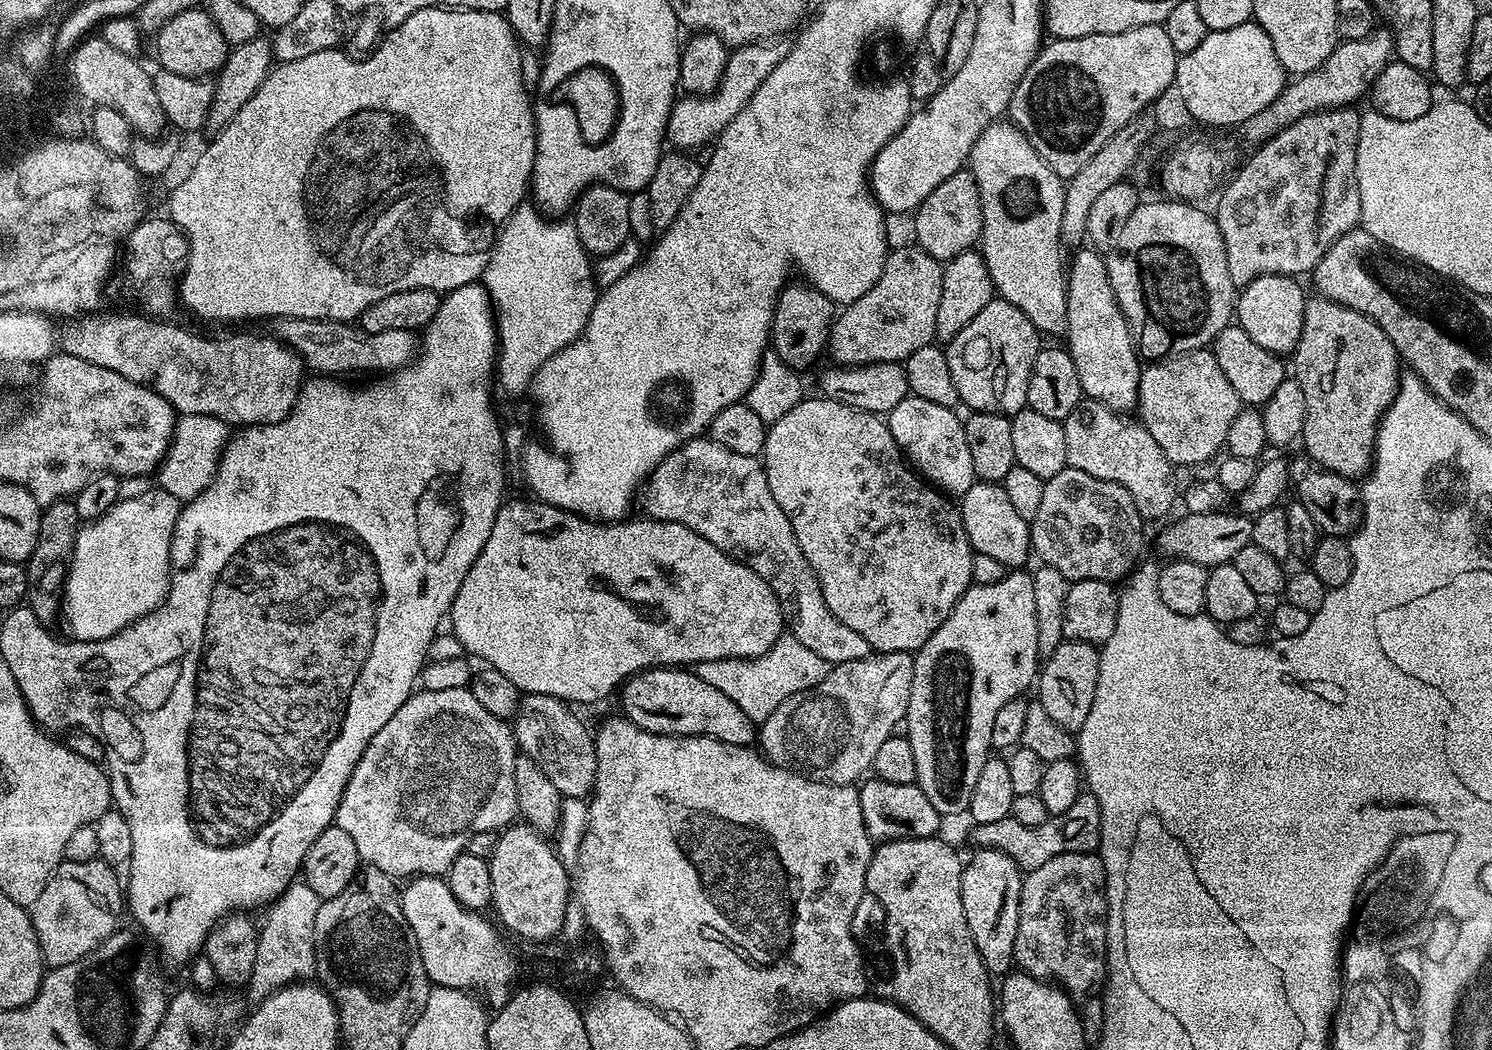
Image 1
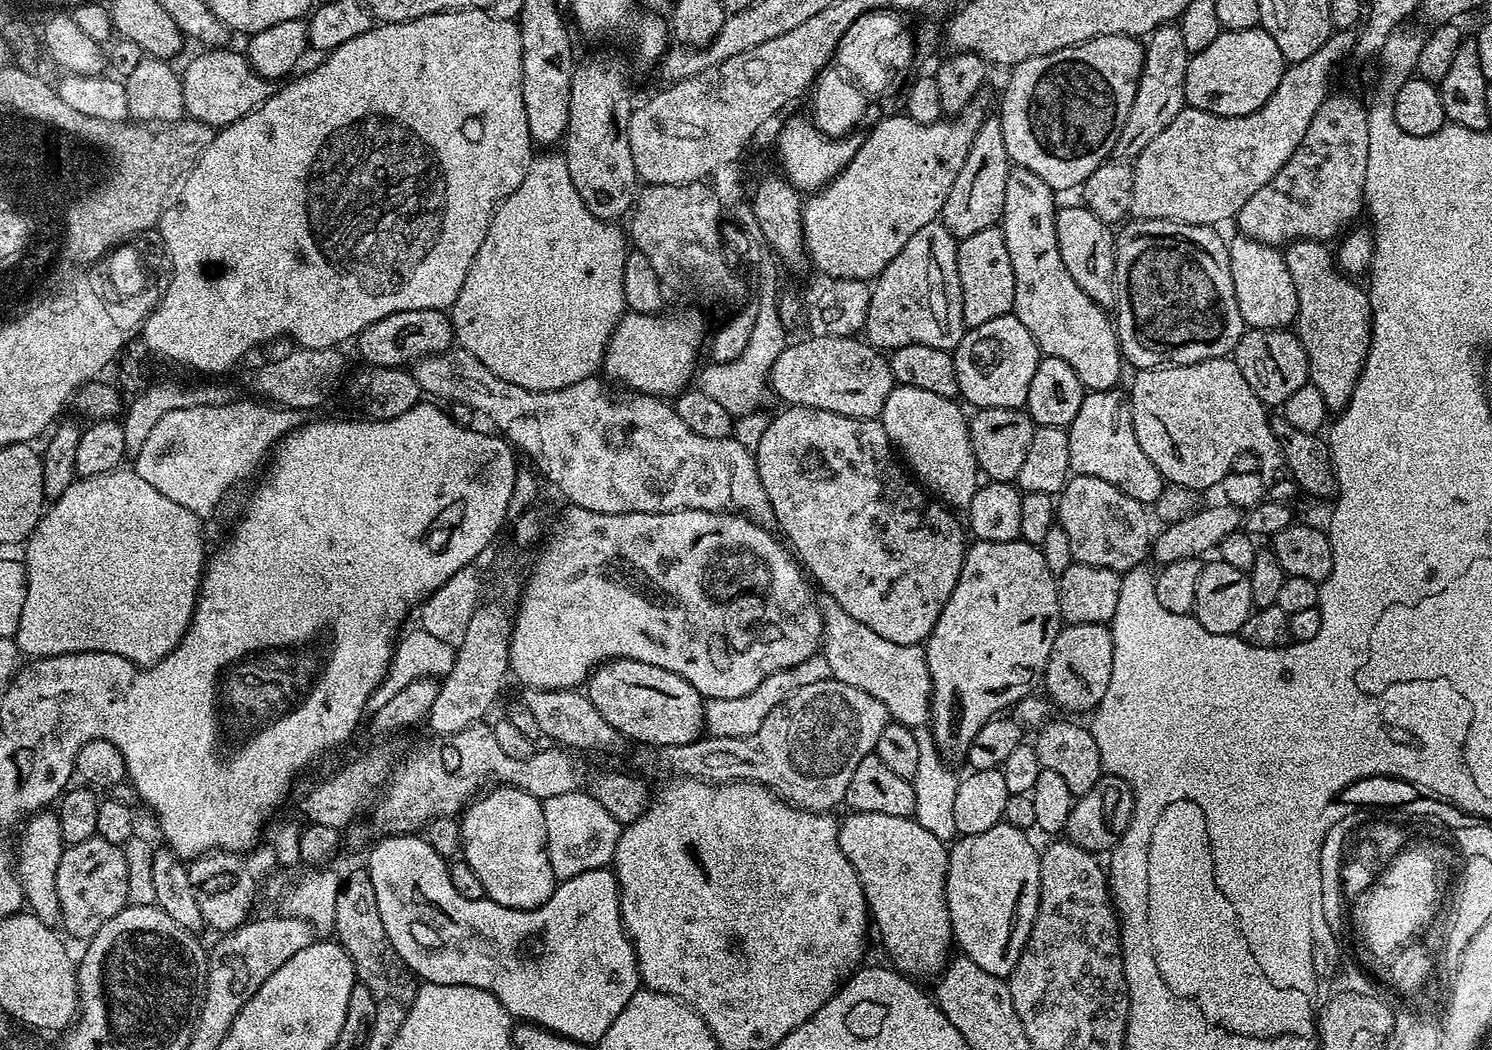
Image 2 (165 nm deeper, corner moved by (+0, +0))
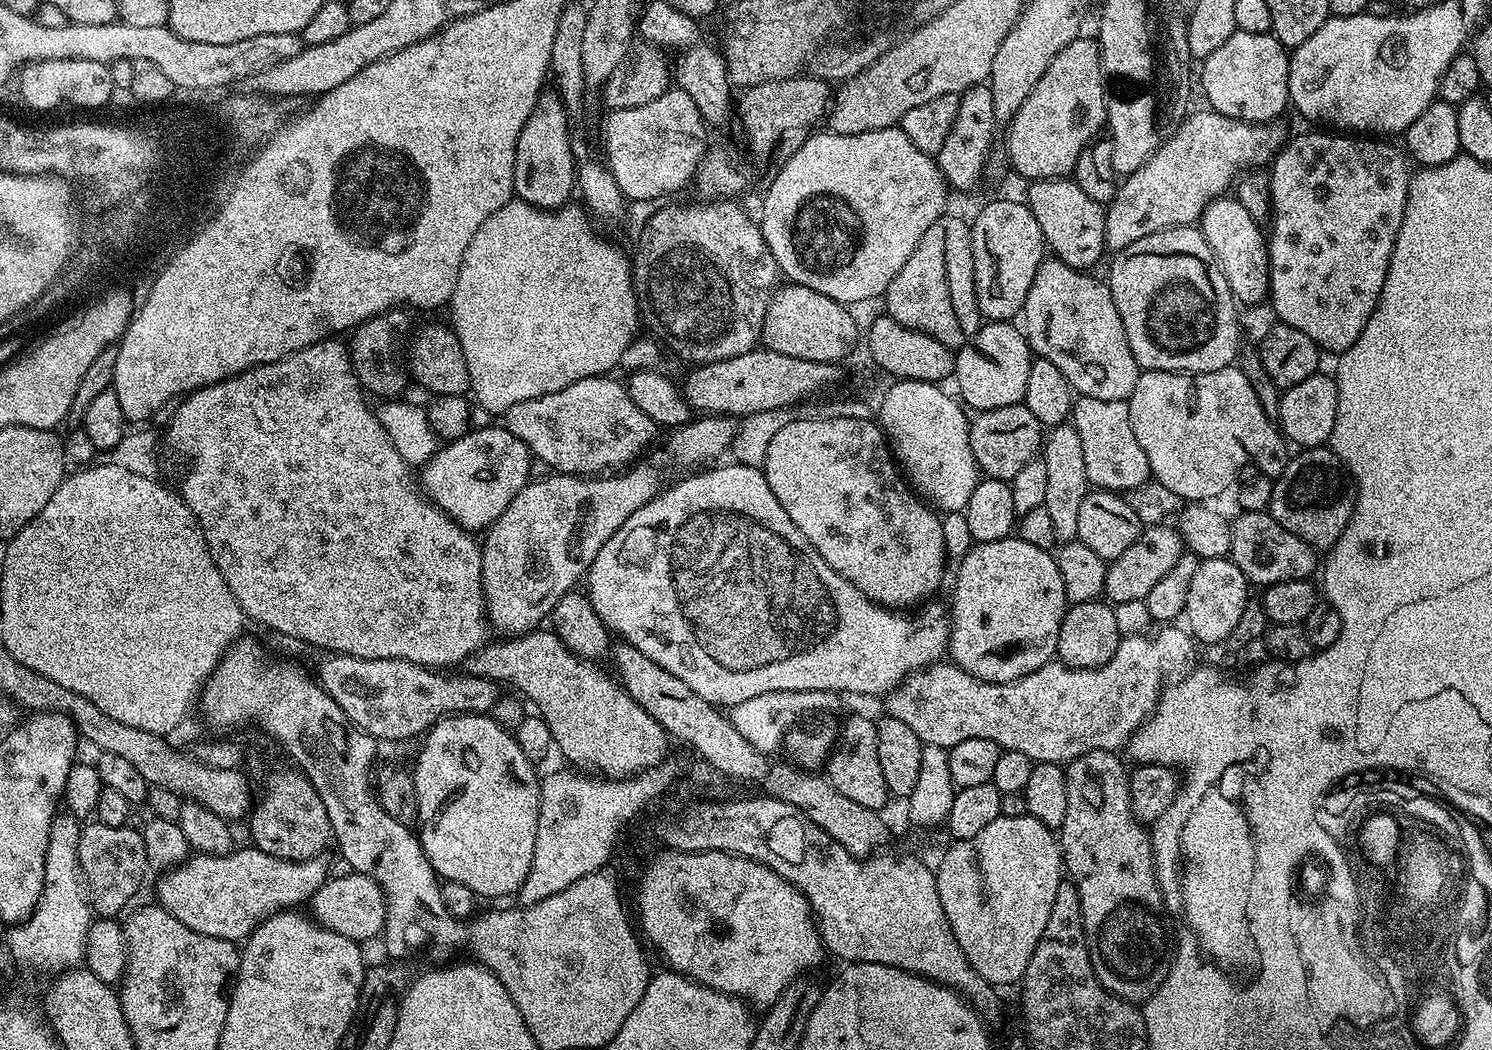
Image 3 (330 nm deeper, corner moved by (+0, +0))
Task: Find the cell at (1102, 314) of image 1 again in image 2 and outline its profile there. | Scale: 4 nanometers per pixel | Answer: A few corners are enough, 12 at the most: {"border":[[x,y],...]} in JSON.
{"border":[[1088,208],[1056,213],[1058,254],[1099,308],[1116,303],[1114,232]]}

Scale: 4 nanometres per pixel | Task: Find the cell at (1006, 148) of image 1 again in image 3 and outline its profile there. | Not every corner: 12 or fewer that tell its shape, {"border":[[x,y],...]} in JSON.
{"border":[[1045,258],[1029,348],[1073,393],[1127,400],[1142,369],[1103,279]]}

